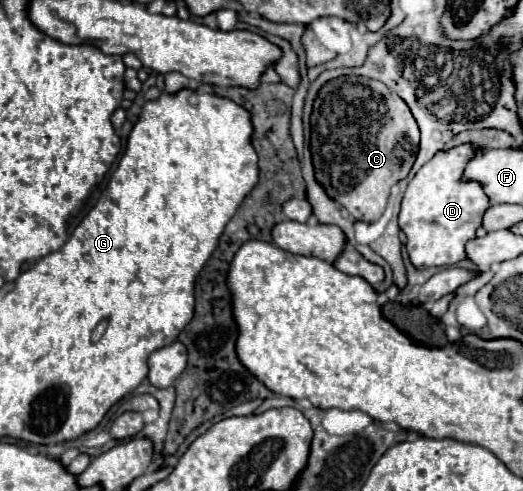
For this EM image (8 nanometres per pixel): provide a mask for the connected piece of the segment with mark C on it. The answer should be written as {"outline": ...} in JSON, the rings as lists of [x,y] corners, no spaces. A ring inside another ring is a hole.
{"outline":[[[357,75],[339,77],[323,85],[315,101],[317,103],[313,103],[313,113],[309,119],[311,123],[309,147],[313,157],[315,179],[333,201],[337,201],[339,205],[343,205],[343,209],[347,209],[347,213],[355,221],[375,223],[385,211],[391,187],[401,179],[405,179],[411,171],[411,165],[419,149],[417,121],[413,119],[407,103],[401,97],[393,95],[383,83]]]}

